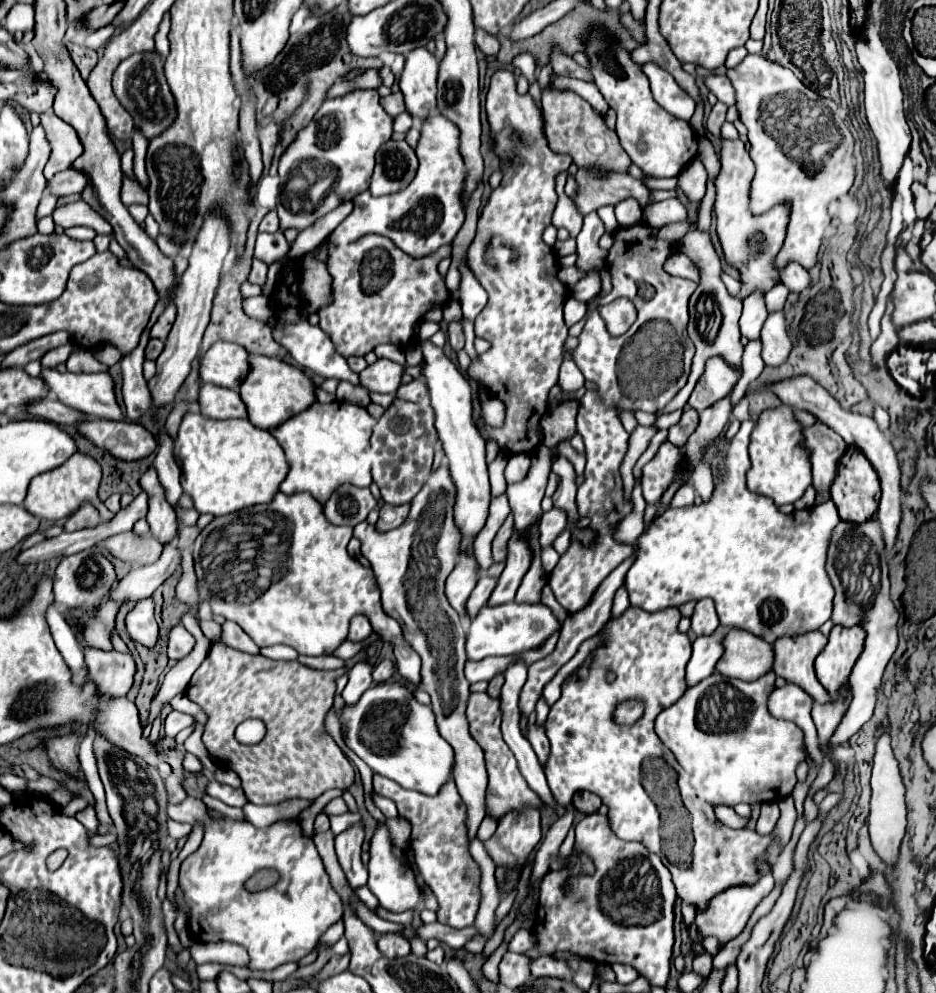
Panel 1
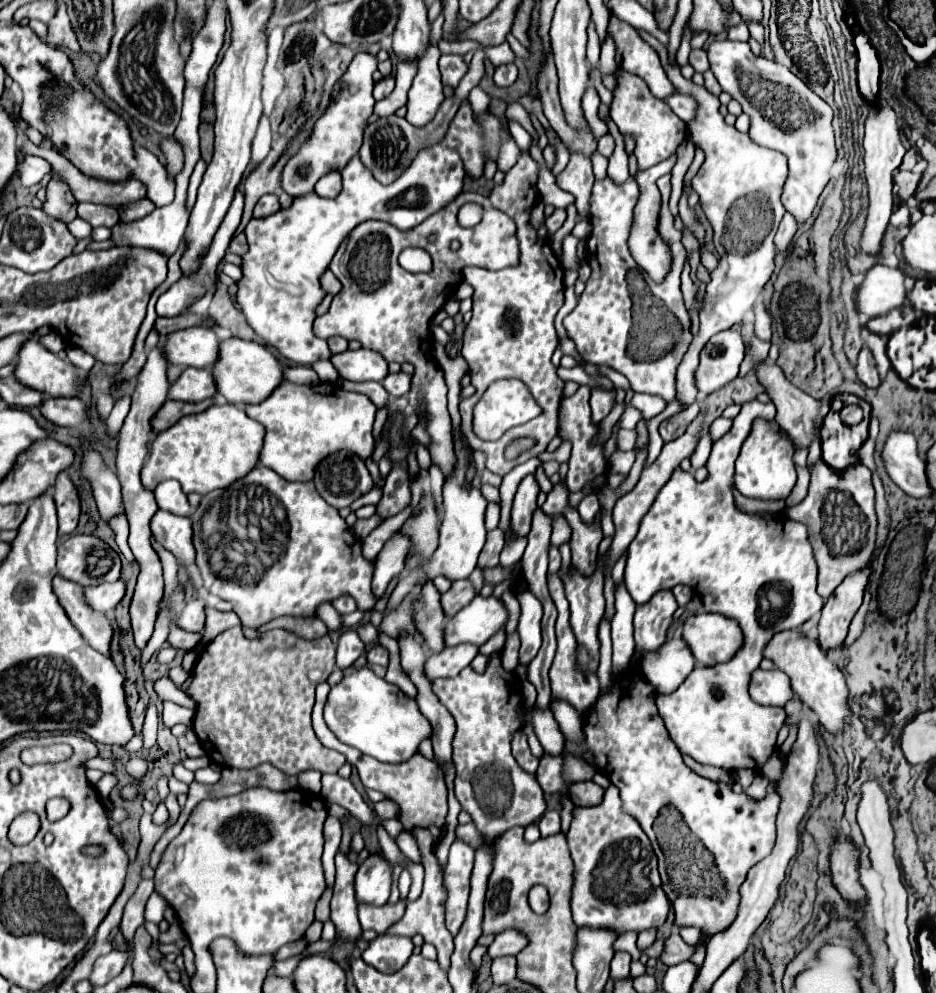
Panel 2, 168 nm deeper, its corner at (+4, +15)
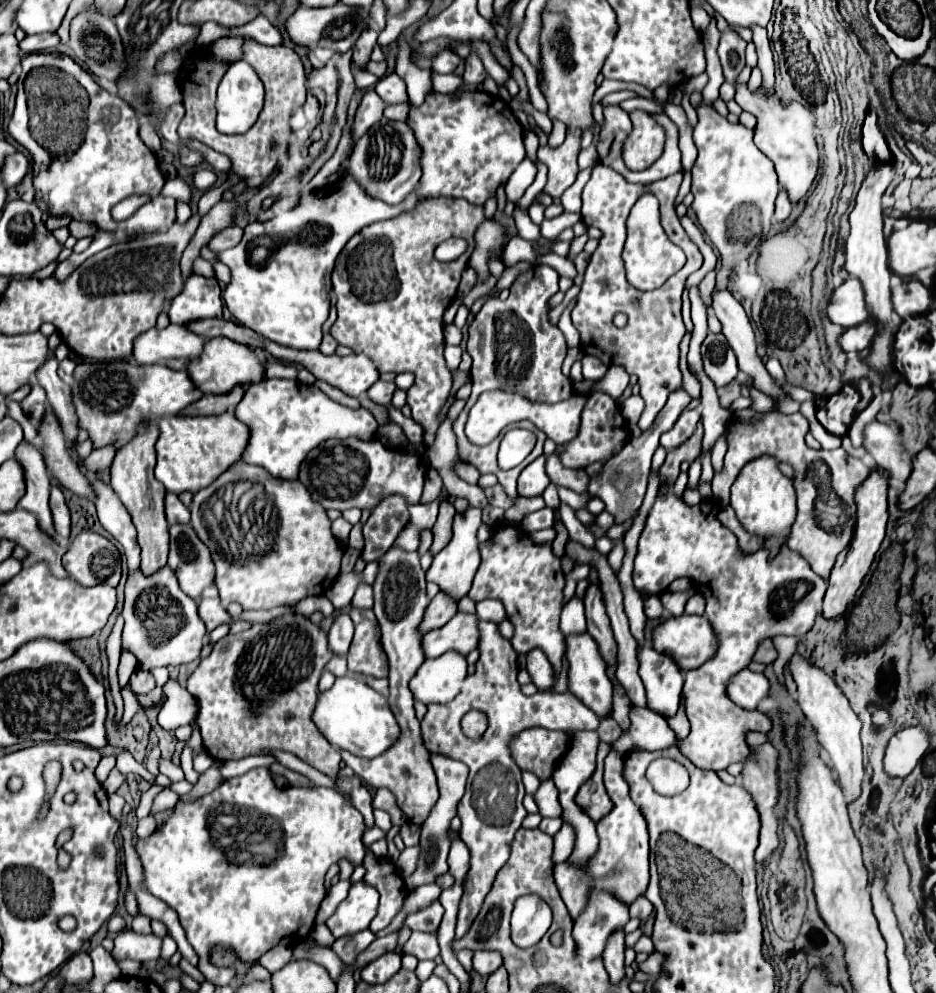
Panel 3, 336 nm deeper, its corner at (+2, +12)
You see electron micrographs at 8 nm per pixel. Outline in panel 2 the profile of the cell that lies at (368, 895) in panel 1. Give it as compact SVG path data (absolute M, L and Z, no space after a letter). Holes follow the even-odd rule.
M399 899L395 904L385 906L358 906L360 924L364 930L374 930L384 934L394 922L398 922L404 915L406 902Z

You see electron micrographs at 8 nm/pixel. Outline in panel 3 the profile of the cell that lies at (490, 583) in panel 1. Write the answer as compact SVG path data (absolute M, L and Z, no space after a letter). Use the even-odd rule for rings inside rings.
M440 591L432 601L430 601L430 607L428 607L428 615L424 617L424 631L432 631L432 629L438 629L442 625L446 625L454 615L458 613L458 601L454 597L450 597L448 593Z

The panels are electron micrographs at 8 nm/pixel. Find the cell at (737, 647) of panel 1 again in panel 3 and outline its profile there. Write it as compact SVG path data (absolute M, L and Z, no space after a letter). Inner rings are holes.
M680 615L664 621L654 629L654 649L658 653L670 655L682 671L690 671L696 667L702 667L706 661L710 661L716 655L718 649L718 633L710 625L706 617L698 615Z

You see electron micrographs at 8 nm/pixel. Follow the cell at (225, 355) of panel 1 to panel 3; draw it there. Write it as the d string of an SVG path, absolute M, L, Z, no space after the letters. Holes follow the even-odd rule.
M168 325L166 329L152 329L140 335L134 343L132 359L140 365L156 365L168 359L194 361L202 355L206 339L188 331L182 325Z

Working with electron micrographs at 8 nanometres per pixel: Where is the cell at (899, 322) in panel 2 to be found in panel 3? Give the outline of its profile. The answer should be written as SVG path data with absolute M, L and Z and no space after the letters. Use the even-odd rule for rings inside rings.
M864 321L856 327L850 327L842 333L840 337L840 347L846 351L846 353L860 353L864 349L870 349L872 345L872 337L880 331L878 323L876 321Z

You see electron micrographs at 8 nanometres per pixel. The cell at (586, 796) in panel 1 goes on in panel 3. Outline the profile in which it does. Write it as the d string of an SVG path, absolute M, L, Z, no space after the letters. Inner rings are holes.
M600 742L596 756L597 767L594 775L576 793L576 805L592 821L600 821L604 815L608 815L612 811L612 801L610 801L610 797L606 793L603 781L604 759L609 752L610 746L605 742Z

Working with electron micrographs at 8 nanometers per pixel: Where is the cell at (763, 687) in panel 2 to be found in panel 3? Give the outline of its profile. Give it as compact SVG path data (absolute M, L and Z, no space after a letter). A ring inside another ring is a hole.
M750 669L740 671L734 675L732 683L728 685L728 695L732 701L744 709L756 709L758 703L768 697L770 681L762 673L752 673Z

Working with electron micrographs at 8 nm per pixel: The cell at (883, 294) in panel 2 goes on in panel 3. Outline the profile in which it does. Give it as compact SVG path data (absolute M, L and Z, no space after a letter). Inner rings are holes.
M850 277L840 287L836 287L826 313L834 323L842 325L844 329L856 327L864 323L866 319L870 319L872 315L870 315L866 293L864 293L860 279Z

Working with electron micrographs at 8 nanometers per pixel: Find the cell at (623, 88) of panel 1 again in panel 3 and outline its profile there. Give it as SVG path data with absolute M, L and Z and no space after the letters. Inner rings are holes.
M636 109L630 113L630 119L634 129L624 145L624 161L632 171L644 171L662 155L666 131L648 111Z

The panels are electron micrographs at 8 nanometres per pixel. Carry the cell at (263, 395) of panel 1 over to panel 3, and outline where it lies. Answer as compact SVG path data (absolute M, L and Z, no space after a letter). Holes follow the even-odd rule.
M210 339L206 341L204 353L200 355L200 359L188 363L188 375L192 375L192 381L204 393L222 395L222 393L230 393L232 387L236 385L248 387L248 385L260 383L266 377L266 367L264 367L264 361L260 361L248 345L242 345L230 339Z

